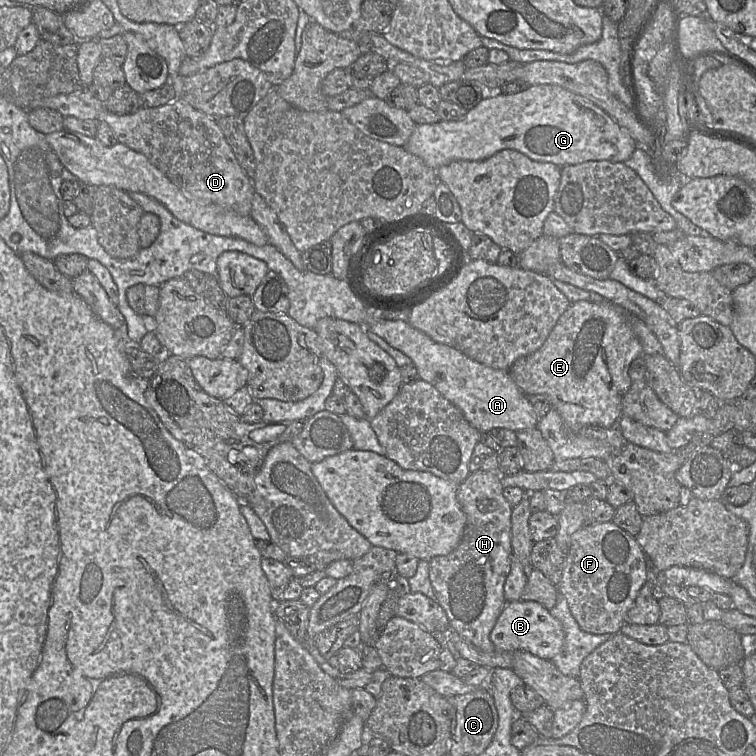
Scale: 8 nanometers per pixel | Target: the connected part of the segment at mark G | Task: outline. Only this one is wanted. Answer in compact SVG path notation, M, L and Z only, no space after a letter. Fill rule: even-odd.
M538 84L530 85L519 93L482 99L461 120L417 124L404 148L434 170L457 160L485 160L504 149L514 149L534 161L551 162L563 167L599 160L624 162L637 148L637 142L609 114L585 97L558 85Z

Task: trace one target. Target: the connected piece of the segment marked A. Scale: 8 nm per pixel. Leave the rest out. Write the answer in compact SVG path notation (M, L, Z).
M380 319L365 327L407 355L416 367L420 379L435 387L481 433L495 428L514 432L537 428L541 418L527 396L515 384L509 370L494 369L476 362L451 346L435 342L403 320Z

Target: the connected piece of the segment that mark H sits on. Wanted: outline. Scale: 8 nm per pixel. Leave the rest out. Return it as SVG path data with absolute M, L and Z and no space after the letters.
M481 469L458 485L457 500L466 516L462 538L451 553L428 561L436 601L445 611L451 629L485 653L496 651L490 633L507 603L504 584L511 569L513 507L503 496L501 476Z

